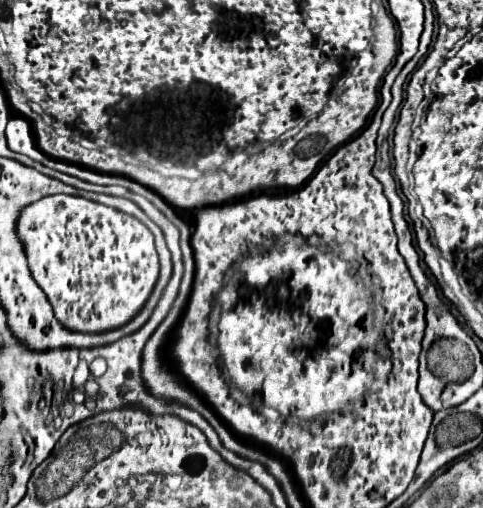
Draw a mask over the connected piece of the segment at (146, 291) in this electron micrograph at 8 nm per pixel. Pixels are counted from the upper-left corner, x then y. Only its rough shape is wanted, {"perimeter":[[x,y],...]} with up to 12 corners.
{"perimeter":[[83,197],[19,213],[31,277],[69,331],[139,315],[153,233]]}

